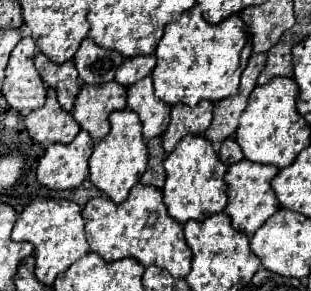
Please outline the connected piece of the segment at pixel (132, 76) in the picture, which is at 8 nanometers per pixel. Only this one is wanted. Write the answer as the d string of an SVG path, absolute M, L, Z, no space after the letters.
M134 56L134 58L124 58L122 66L116 72L116 82L122 86L130 86L138 80L142 80L144 76L148 76L152 72L152 68L156 66L156 58L154 56Z

